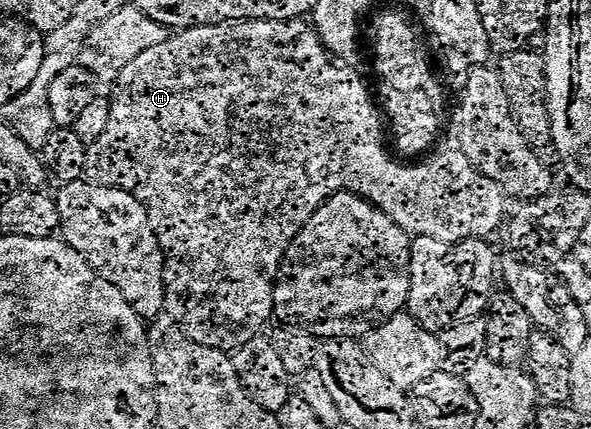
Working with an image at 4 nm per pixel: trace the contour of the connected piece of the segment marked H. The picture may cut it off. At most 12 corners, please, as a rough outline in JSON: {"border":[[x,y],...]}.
{"border":[[305,18],[187,27],[120,73],[85,178],[132,193],[165,314],[233,353],[350,191],[489,240],[461,150],[401,167]]}

